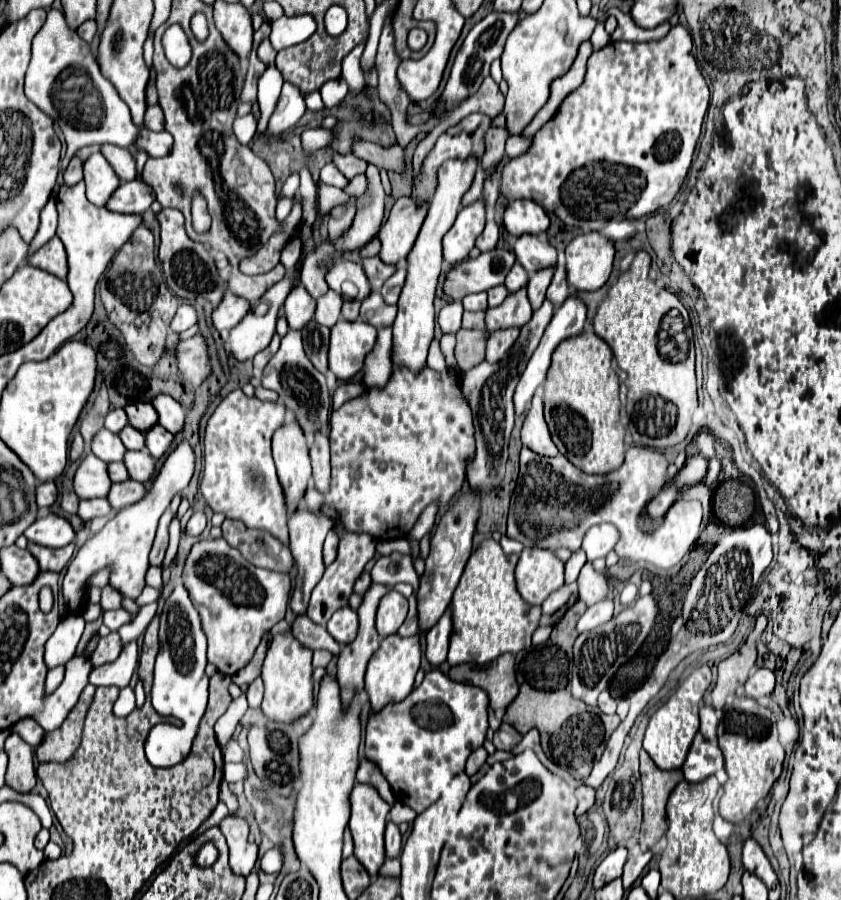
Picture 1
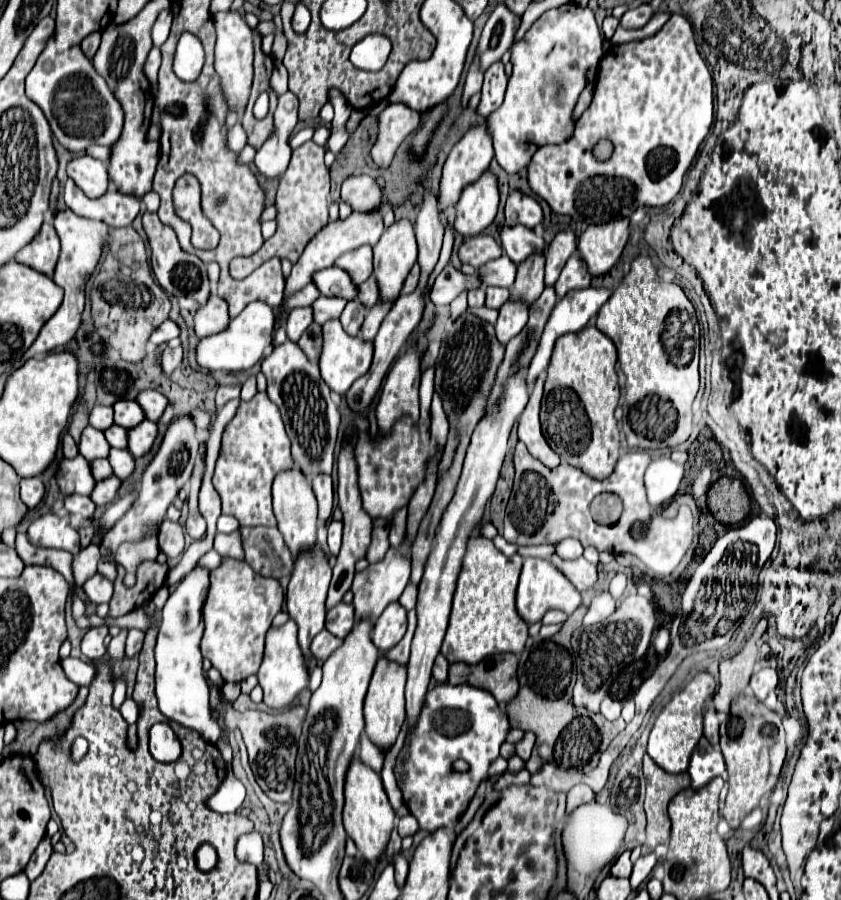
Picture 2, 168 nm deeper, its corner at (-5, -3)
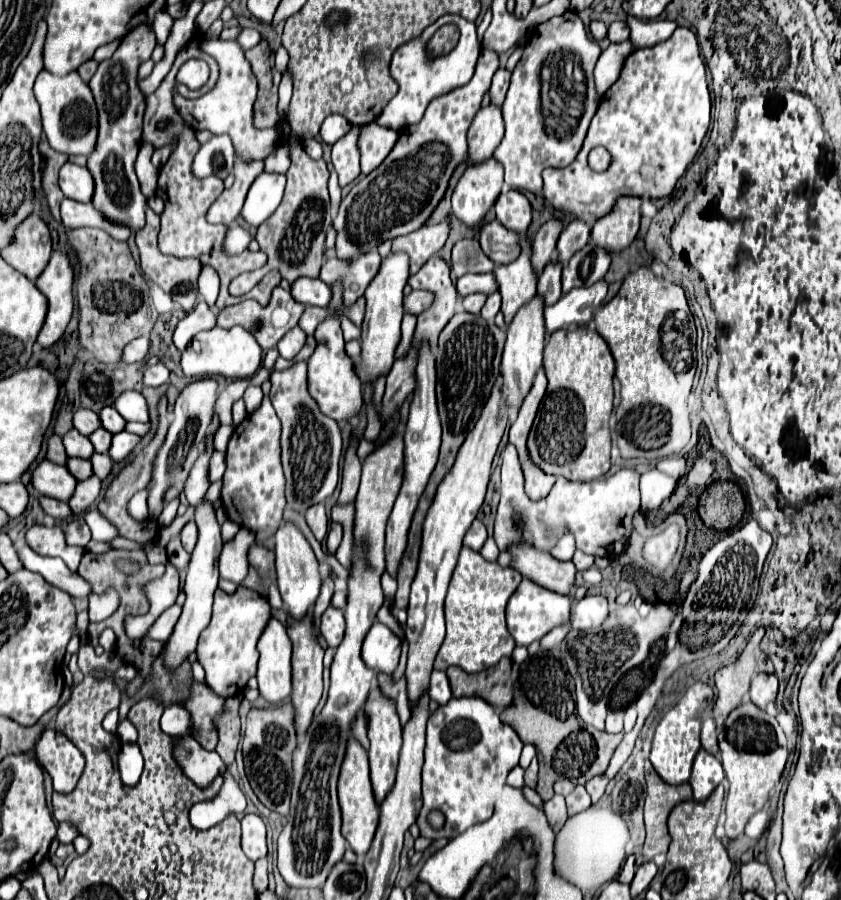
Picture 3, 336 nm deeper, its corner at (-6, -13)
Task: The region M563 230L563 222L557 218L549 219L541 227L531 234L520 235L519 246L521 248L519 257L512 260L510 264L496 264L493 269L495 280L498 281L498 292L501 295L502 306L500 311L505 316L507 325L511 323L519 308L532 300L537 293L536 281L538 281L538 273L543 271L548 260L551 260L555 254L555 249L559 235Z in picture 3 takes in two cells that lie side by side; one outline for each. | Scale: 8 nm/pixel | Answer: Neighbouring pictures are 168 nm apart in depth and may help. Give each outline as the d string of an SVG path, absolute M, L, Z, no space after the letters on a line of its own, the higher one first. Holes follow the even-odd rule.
M557 218L549 219L532 234L533 255L531 261L537 273L543 271L548 260L555 254L559 235L563 230L563 222Z
M531 232L520 235L519 246L521 248L519 257L510 264L496 264L493 269L502 299L500 311L505 316L504 321L507 325L511 323L519 308L532 300L537 293L538 273L531 261L533 255Z

